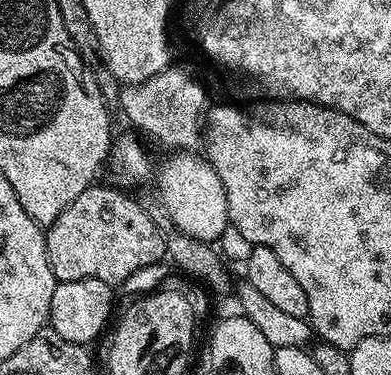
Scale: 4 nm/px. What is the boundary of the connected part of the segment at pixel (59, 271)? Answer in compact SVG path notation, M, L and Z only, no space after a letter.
M94 186L83 190L45 232L47 258L58 282L99 278L120 286L136 272L166 259L165 237L157 221L117 188Z

